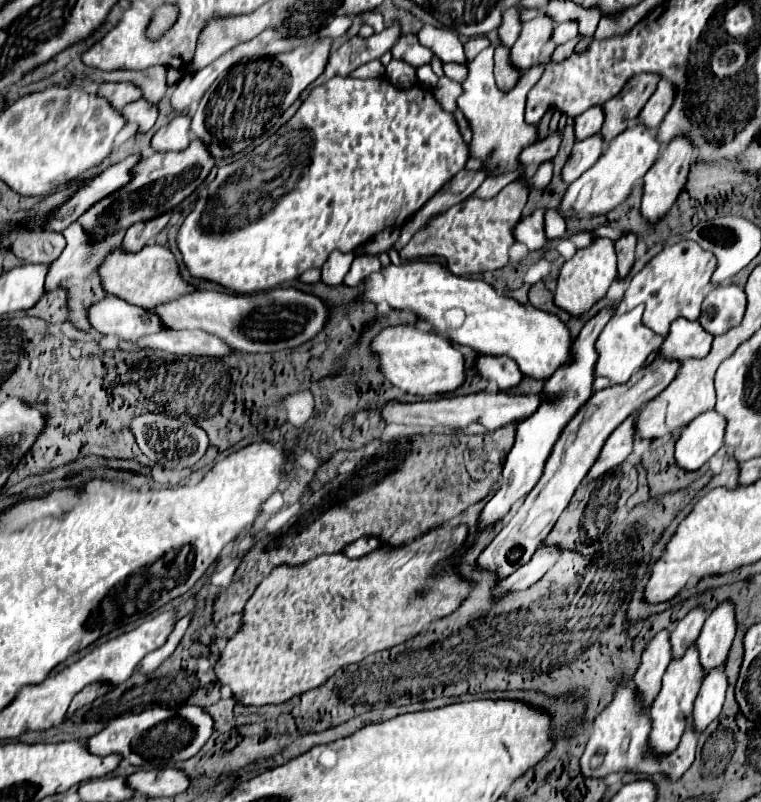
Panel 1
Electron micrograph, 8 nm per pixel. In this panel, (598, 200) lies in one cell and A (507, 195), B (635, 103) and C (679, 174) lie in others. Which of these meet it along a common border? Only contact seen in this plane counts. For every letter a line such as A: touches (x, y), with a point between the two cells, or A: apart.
A: apart
B: touches (621, 131)
C: touches (647, 171)

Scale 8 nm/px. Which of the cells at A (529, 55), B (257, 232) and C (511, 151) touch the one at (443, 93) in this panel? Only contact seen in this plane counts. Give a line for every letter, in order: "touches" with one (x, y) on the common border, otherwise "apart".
A: apart
B: touches (440, 103)
C: touches (459, 95)

